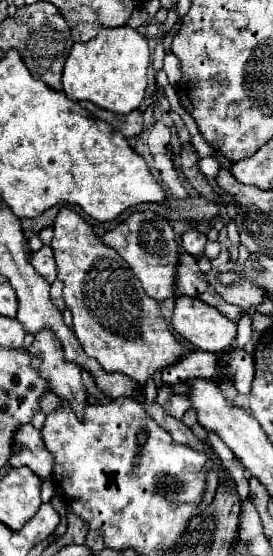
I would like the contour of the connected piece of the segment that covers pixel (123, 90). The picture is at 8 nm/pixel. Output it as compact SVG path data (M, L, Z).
M130 26L104 28L88 42L76 42L64 64L62 84L70 100L90 100L116 114L128 114L140 108L146 94L146 68L150 50L146 38Z

